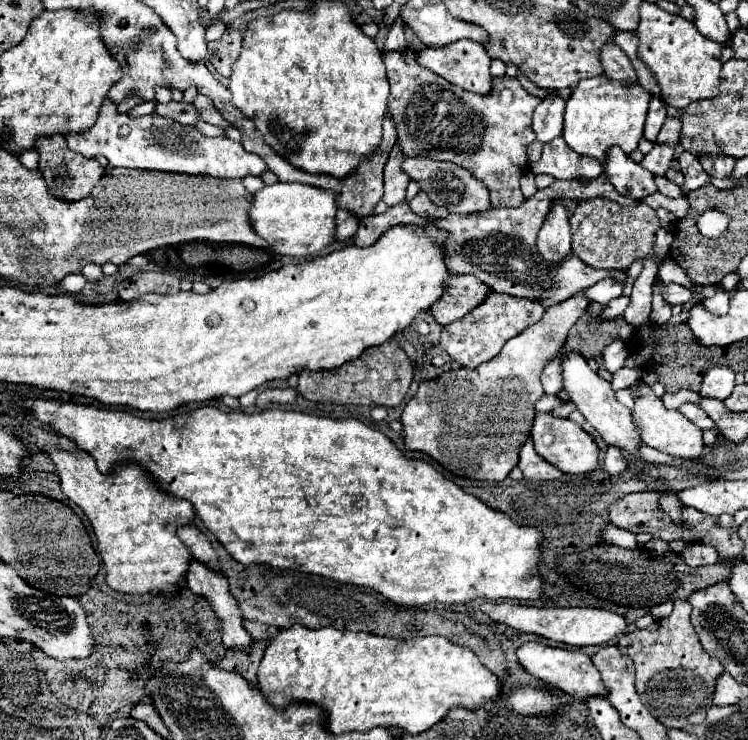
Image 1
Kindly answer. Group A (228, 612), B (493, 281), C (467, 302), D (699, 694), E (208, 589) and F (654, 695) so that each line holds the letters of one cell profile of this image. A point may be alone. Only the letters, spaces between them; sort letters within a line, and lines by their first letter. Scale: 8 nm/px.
A E
B
C
D F

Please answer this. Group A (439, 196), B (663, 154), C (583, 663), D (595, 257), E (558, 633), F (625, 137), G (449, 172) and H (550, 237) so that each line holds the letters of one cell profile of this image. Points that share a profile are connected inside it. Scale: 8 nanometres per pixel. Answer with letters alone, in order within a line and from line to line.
A G
B
C
D
E
F
H

